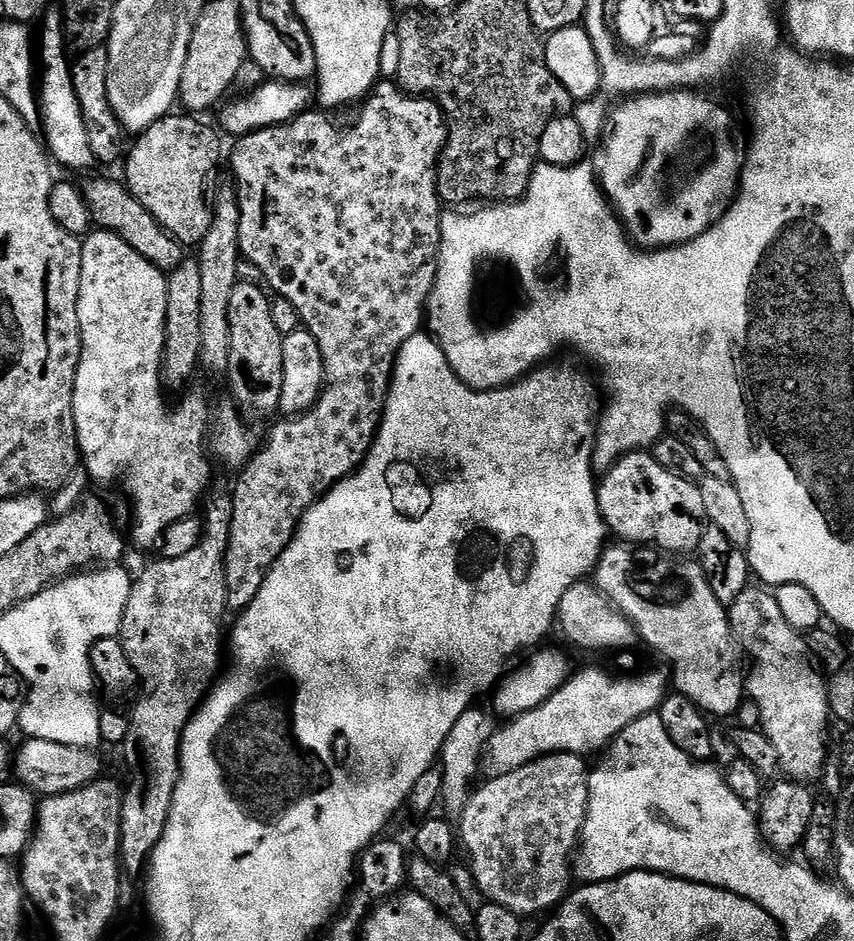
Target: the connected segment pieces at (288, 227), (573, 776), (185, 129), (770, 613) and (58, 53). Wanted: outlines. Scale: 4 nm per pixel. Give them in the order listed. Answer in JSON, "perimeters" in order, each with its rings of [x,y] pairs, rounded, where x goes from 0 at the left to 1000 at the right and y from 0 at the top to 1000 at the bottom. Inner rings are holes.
{"perimeters":[[[[445,87],[440,92],[431,99],[429,105],[420,112],[422,120],[418,123],[407,123],[404,128],[397,128],[397,122],[390,121],[384,117],[374,117],[375,119],[365,119],[367,117],[357,117],[347,123],[343,128],[336,128],[333,132],[322,132],[315,136],[303,136],[300,140],[292,140],[290,143],[280,146],[276,157],[276,163],[272,166],[272,179],[276,182],[276,187],[281,190],[281,200],[279,199],[279,211],[281,215],[281,271],[287,277],[290,276],[297,284],[304,285],[307,292],[314,296],[313,305],[317,307],[323,315],[335,317],[351,334],[355,348],[370,360],[372,370],[377,372],[377,380],[379,382],[379,416],[375,418],[375,425],[362,436],[355,438],[352,442],[329,445],[329,451],[323,451],[319,455],[319,461],[314,465],[314,470],[301,479],[300,484],[288,493],[285,499],[280,503],[281,515],[278,516],[276,523],[272,527],[272,558],[269,559],[269,576],[265,584],[265,593],[262,600],[265,601],[265,623],[267,624],[267,644],[273,651],[280,652],[286,647],[293,644],[293,640],[297,640],[297,635],[302,635],[302,627],[307,627],[307,618],[311,618],[311,614],[316,610],[316,606],[321,601],[321,597],[326,597],[326,593],[335,584],[335,580],[340,580],[340,576],[347,571],[347,564],[351,561],[354,550],[362,544],[379,524],[386,522],[391,515],[397,514],[399,510],[412,505],[418,497],[425,493],[426,488],[431,486],[431,479],[436,477],[436,471],[440,469],[440,460],[445,458],[445,448],[450,445],[450,430],[454,427],[454,413],[459,410],[459,395],[464,391],[464,382],[471,372],[471,368],[475,368],[475,363],[480,363],[480,359],[485,359],[485,355],[493,352],[499,344],[499,328],[501,320],[511,305],[511,286],[515,284],[515,231],[518,228],[518,214],[515,203],[511,197],[511,182],[515,179],[515,166],[520,163],[520,157],[525,153],[525,124],[521,123],[519,116],[509,106],[500,102],[485,102],[481,98],[474,98],[464,87]]],[[[645,799],[643,803],[631,803],[625,810],[611,814],[597,823],[575,826],[570,831],[567,831],[571,833],[564,834],[562,838],[559,836],[549,845],[548,852],[543,855],[539,865],[541,867],[539,878],[536,876],[536,893],[541,901],[548,904],[549,912],[553,913],[553,931],[557,934],[557,939],[562,943],[562,948],[567,951],[568,957],[593,963],[610,976],[628,973],[631,969],[637,969],[636,971],[645,970],[660,957],[660,953],[665,951],[672,939],[672,927],[667,919],[671,917],[672,906],[684,887],[684,875],[689,864],[689,823],[691,816],[690,813],[684,812],[687,811],[683,803],[673,803],[666,799]]],[[[198,121],[180,134],[163,141],[158,146],[159,154],[151,156],[148,162],[150,175],[145,179],[144,190],[149,200],[155,203],[155,208],[180,227],[180,232],[196,244],[200,251],[217,261],[233,261],[241,249],[246,249],[246,240],[251,236],[251,223],[253,222],[253,210],[255,199],[253,194],[258,191],[258,145],[259,141],[238,132],[238,126],[225,121]]],[[[876,624],[869,631],[864,631],[864,635],[852,646],[852,660],[864,673],[875,700],[876,697],[881,700],[881,714],[878,710],[874,718],[874,740],[885,749],[890,760],[889,773],[897,784],[906,789],[906,797],[911,797],[911,810],[917,824],[933,831],[956,831],[965,824],[965,813],[972,807],[970,729],[961,711],[956,709],[947,694],[945,679],[933,667],[925,665],[925,661],[920,661],[907,632],[898,624],[889,624]]],[[[69,16],[61,17],[52,26],[52,60],[49,55],[49,88],[44,94],[44,109],[49,116],[49,133],[52,132],[50,148],[54,150],[55,160],[60,169],[67,175],[76,174],[80,179],[103,179],[107,174],[114,173],[111,162],[108,160],[103,131],[98,128],[98,118],[89,103],[89,91],[84,85],[85,69],[80,68],[75,61],[75,43],[77,47],[77,34],[73,29],[73,21]]]]}

